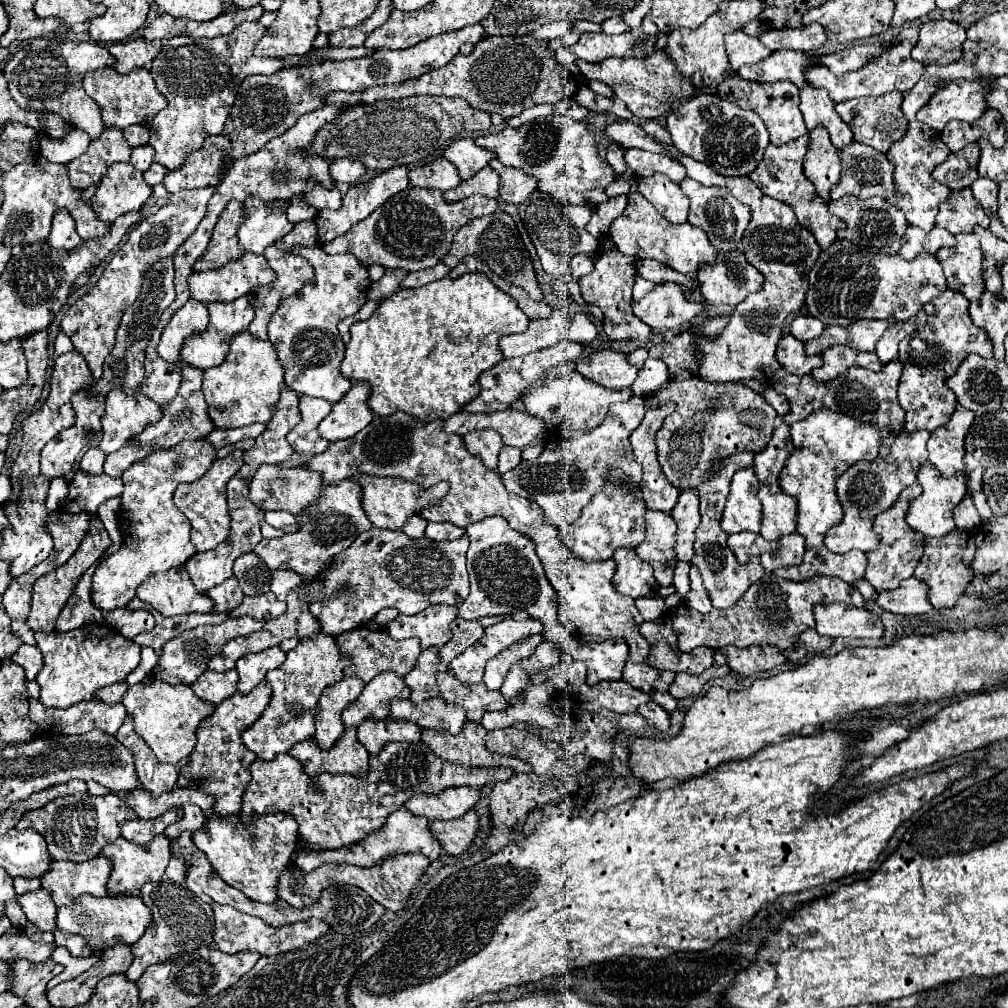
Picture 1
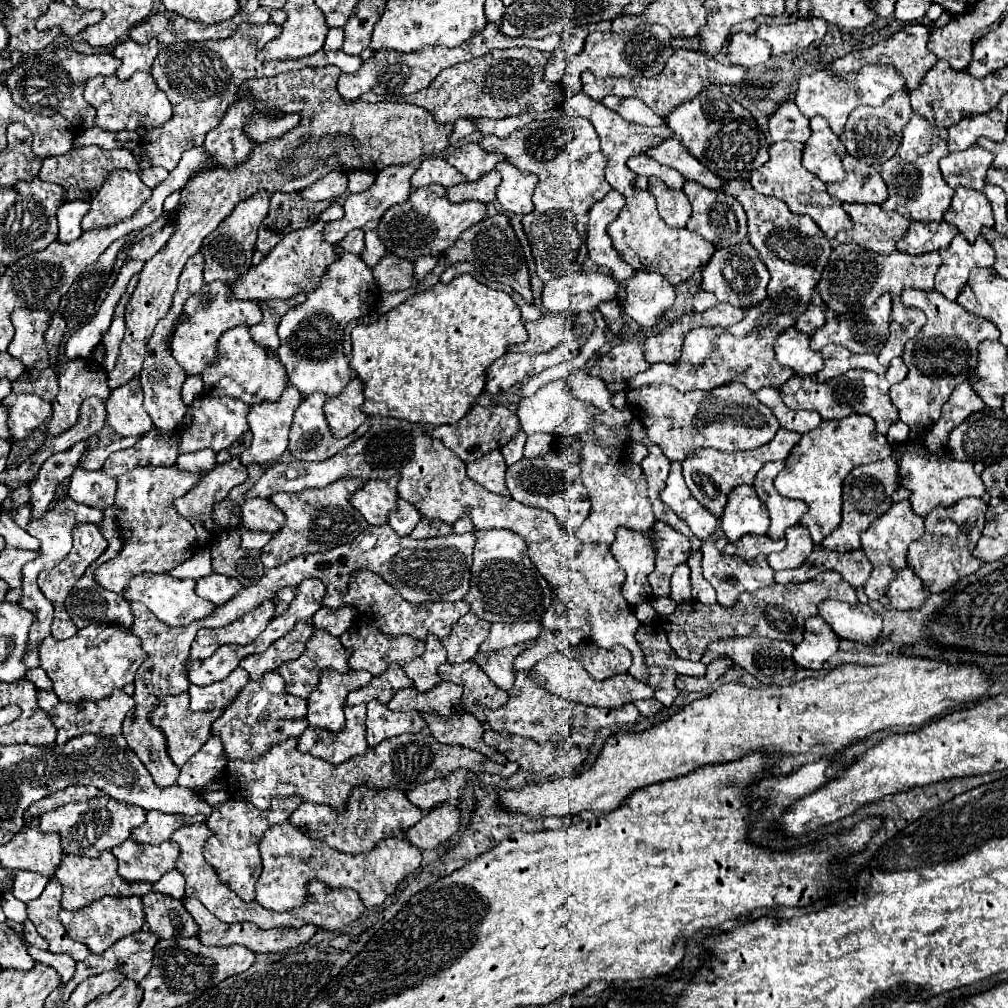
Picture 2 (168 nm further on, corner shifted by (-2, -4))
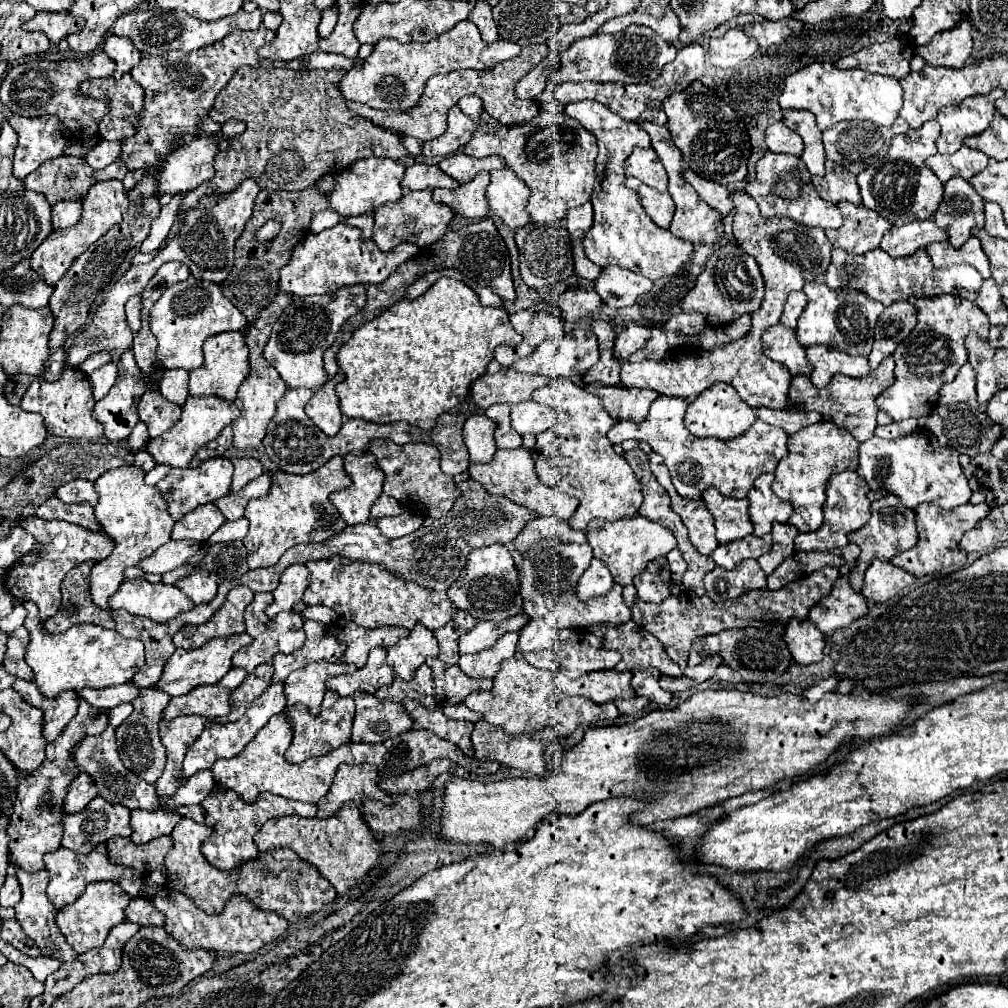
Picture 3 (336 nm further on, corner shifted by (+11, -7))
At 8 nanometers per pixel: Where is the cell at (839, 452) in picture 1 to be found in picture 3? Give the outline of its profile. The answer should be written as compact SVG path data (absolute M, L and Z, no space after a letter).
M830 422L814 424L810 428L798 430L794 436L788 436L788 454L776 466L776 478L772 490L782 500L790 502L794 508L788 524L794 524L800 532L814 532L822 526L822 504L826 480L842 470L856 470L858 466L858 442L842 428Z

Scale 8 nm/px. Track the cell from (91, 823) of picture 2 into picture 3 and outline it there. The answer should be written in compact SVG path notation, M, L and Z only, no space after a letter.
M96 796L82 812L68 814L62 822L62 846L78 854L88 854L110 838L132 834L130 810L120 804L110 804L100 796Z

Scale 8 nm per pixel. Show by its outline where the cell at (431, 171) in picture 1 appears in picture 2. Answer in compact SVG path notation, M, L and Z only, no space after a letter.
M441 157L425 159L411 177L413 189L431 185L431 183L439 183L443 187L453 187L453 185L459 185L463 181L465 181L465 177Z

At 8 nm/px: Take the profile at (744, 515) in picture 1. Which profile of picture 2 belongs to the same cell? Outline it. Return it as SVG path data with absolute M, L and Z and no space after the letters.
M739 485L729 493L729 501L721 517L721 527L731 543L739 541L743 535L749 533L755 535L767 533L769 529L767 509L759 501L751 485Z

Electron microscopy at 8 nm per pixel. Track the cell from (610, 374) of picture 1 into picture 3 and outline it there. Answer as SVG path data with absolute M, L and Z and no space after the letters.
M630 322L614 342L614 356L618 356L618 360L628 360L630 354L640 350L648 342L650 330L652 330L652 326L648 326L648 324Z

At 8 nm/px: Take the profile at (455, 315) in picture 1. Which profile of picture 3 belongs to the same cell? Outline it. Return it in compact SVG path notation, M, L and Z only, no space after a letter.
M440 278L416 300L396 302L372 322L356 330L336 356L338 366L346 374L344 382L334 388L340 398L342 414L374 424L404 420L422 430L430 430L442 412L458 406L470 394L470 384L486 372L498 344L518 344L522 340L508 318L510 314L504 308L482 306L478 294L454 278Z

